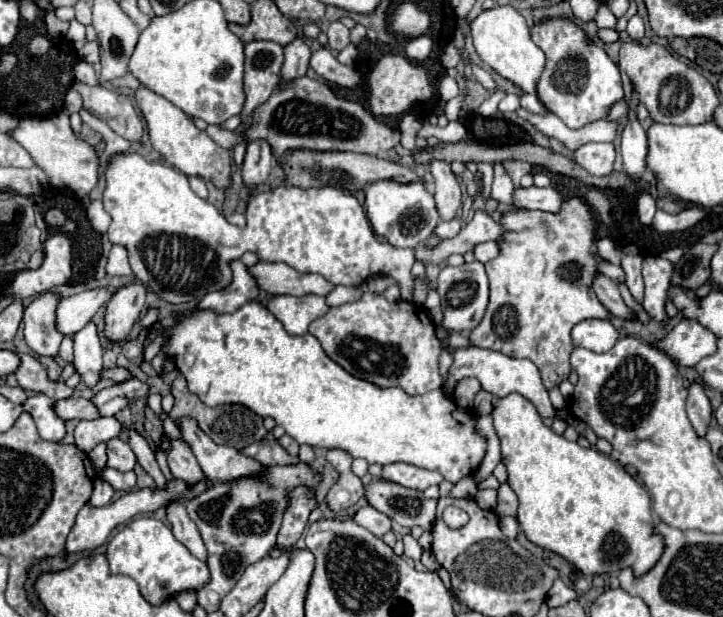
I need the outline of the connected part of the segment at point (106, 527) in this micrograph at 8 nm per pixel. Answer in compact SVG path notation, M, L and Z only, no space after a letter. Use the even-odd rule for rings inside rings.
M173 478L167 482L165 488L141 488L141 490L131 490L127 494L123 494L119 500L107 504L107 506L101 506L101 508L93 508L93 506L83 506L77 514L77 520L75 520L75 526L71 528L69 532L69 538L67 538L67 544L65 544L65 552L67 554L79 554L83 550L95 550L99 548L101 544L107 542L111 530L127 520L131 520L133 516L137 514L143 514L143 512L155 512L157 508L167 508L171 502L187 502L195 496L199 496L201 492L205 492L207 488L211 488L213 482L211 480L201 480L197 484L187 484L179 478Z

